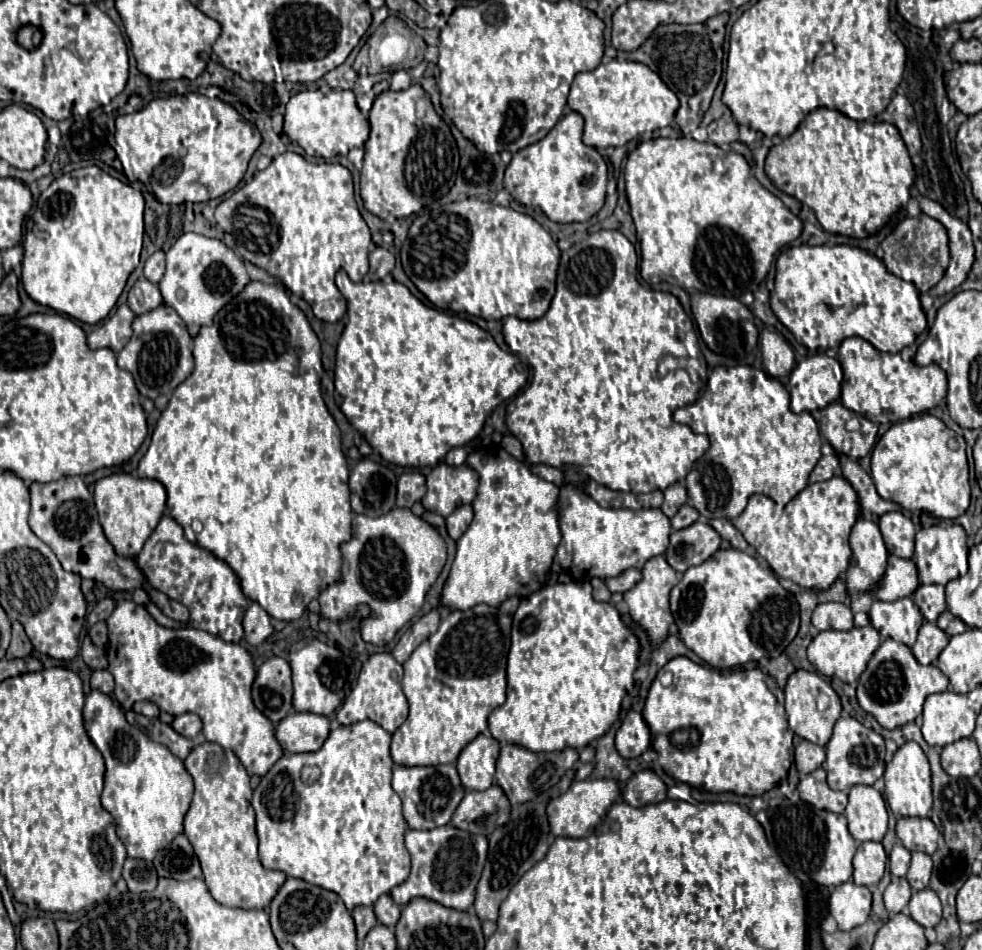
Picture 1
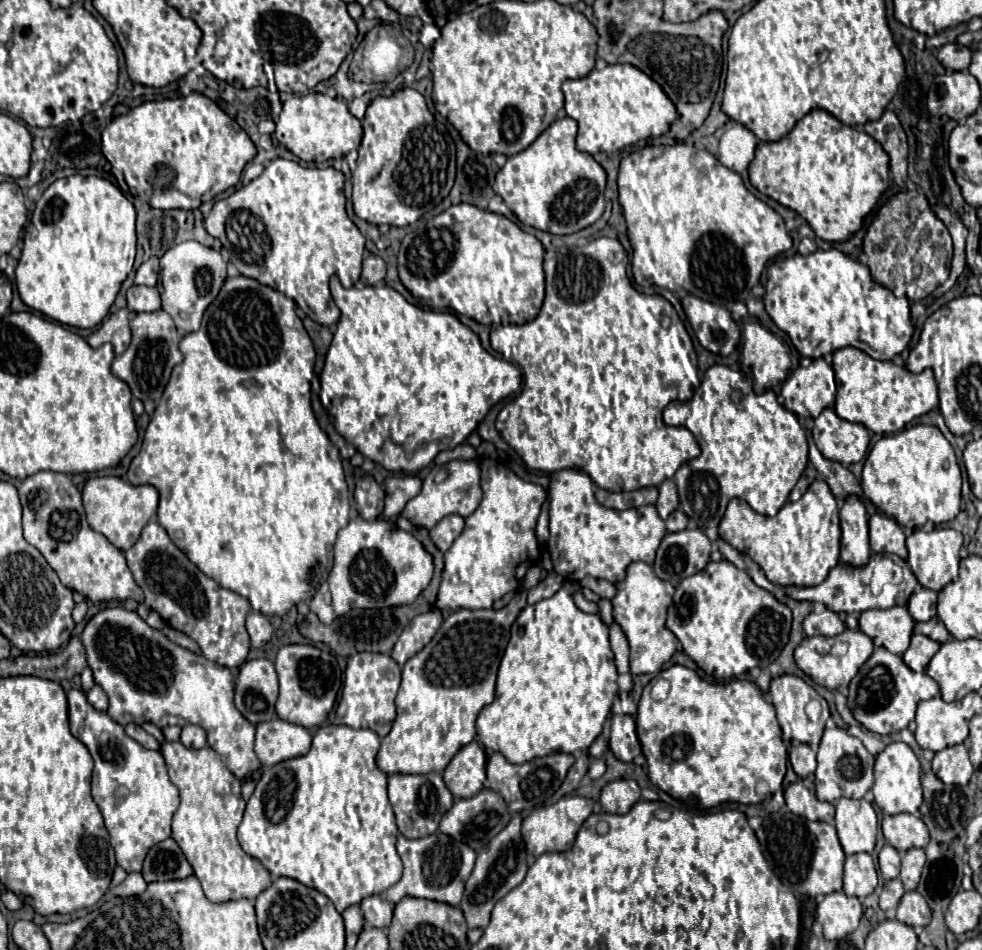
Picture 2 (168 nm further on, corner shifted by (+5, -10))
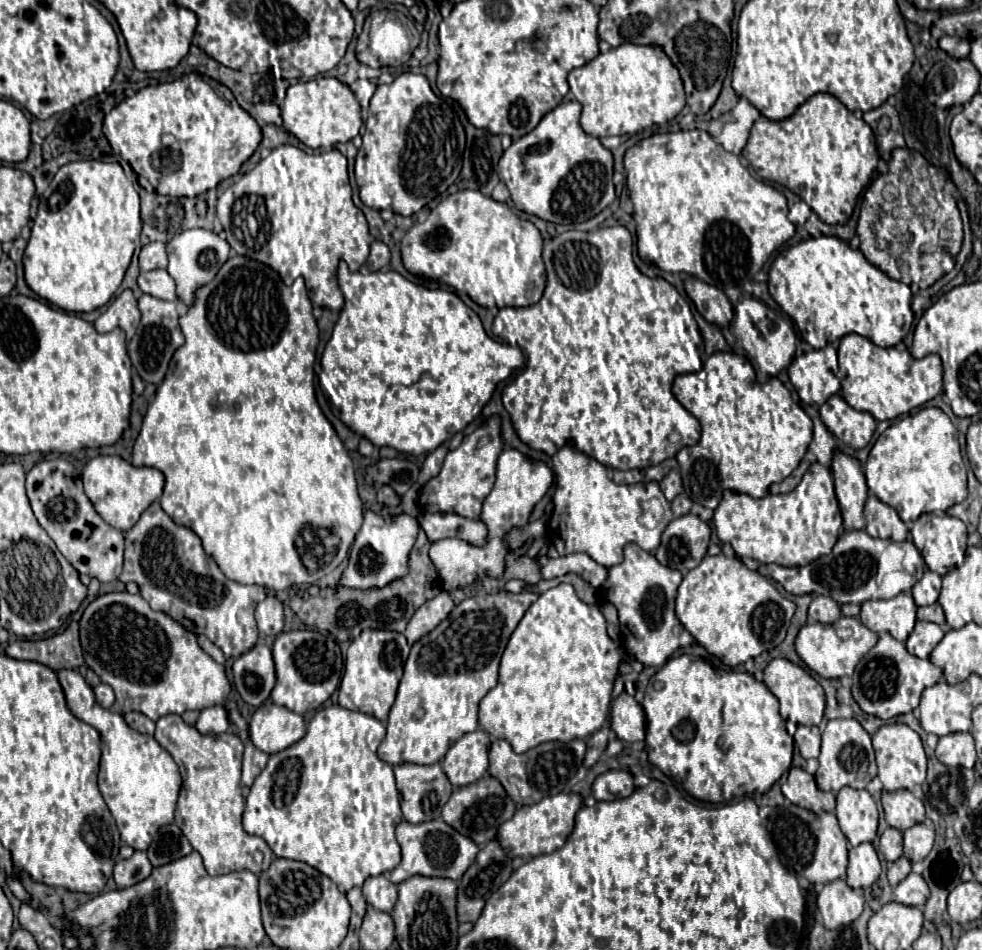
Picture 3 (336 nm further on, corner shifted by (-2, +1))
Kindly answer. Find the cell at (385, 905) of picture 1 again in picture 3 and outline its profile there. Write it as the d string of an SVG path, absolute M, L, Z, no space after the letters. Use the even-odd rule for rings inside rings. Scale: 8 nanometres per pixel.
M387 875L369 877L363 885L363 895L371 907L389 913L397 903L397 885L387 879Z

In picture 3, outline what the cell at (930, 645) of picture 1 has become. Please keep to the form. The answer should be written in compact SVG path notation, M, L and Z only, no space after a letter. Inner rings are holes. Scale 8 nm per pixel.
M917 621L913 633L909 635L909 639L905 641L907 651L913 653L919 659L929 659L931 651L937 647L937 643L943 639L943 631L937 623L929 623L929 621Z

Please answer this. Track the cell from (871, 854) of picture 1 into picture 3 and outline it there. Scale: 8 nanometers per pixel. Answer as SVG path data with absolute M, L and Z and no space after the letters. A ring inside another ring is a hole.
M861 843L851 847L849 851L849 867L847 867L847 883L853 889L871 887L881 875L881 863L877 851L871 843Z

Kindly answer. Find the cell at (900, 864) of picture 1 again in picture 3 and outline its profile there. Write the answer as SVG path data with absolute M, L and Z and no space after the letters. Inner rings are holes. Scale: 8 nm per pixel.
M885 829L881 835L881 845L879 851L887 859L887 863L895 863L903 855L903 833L899 829Z

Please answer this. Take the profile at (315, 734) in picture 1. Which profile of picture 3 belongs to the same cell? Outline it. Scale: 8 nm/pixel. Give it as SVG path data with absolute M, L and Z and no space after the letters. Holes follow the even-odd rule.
M271 701L261 705L249 719L251 743L269 755L295 745L305 733L307 725L301 715Z

